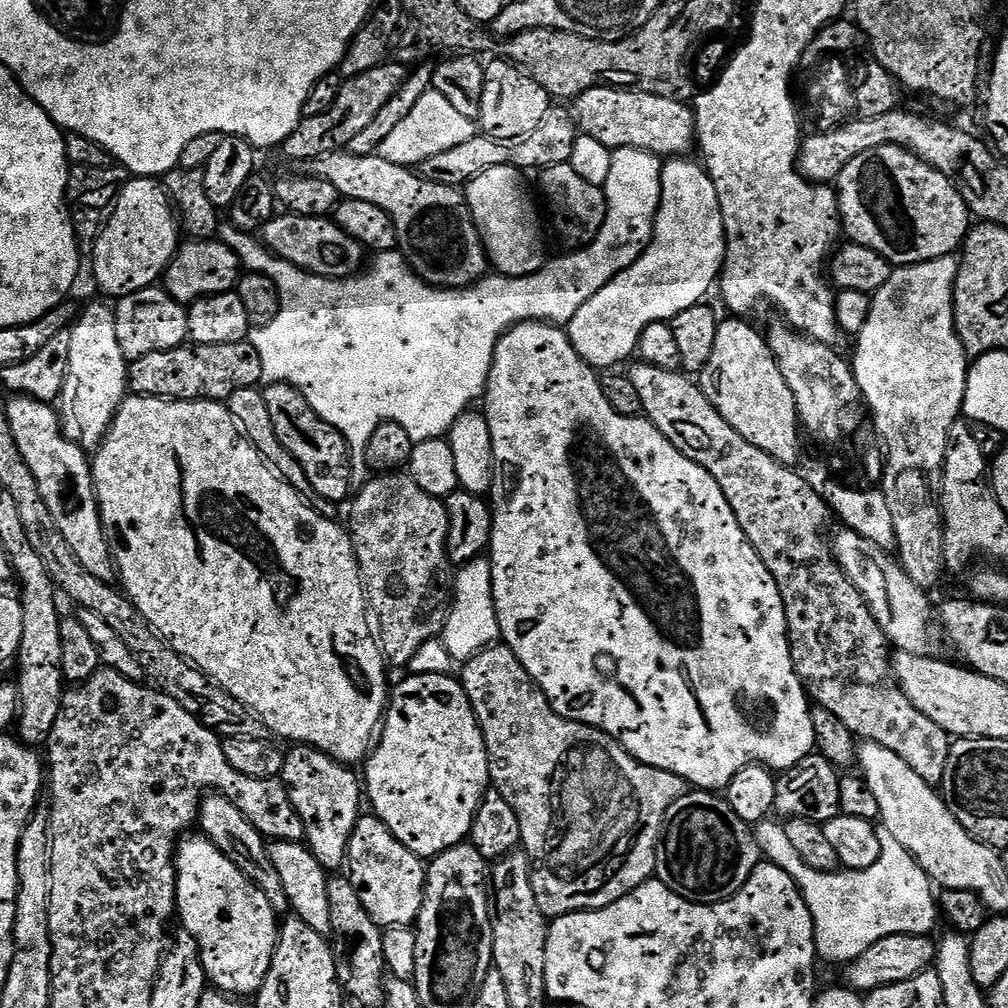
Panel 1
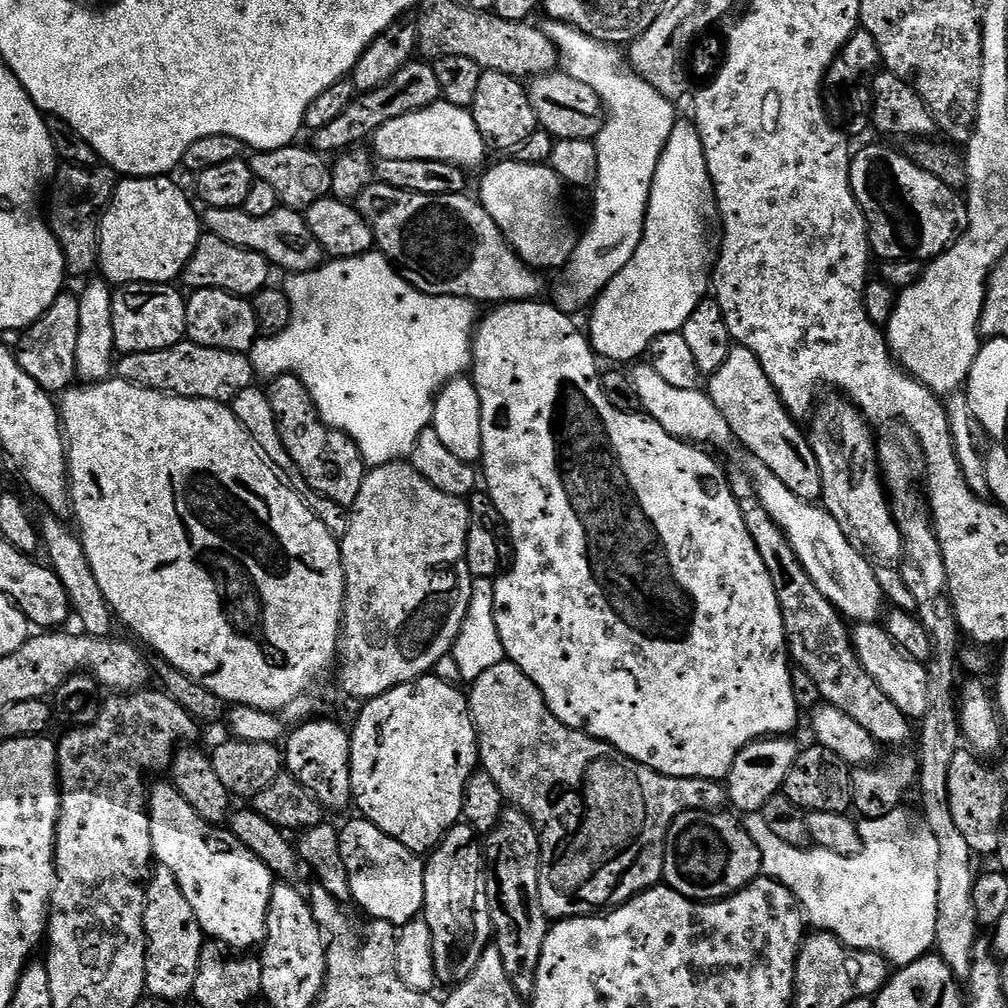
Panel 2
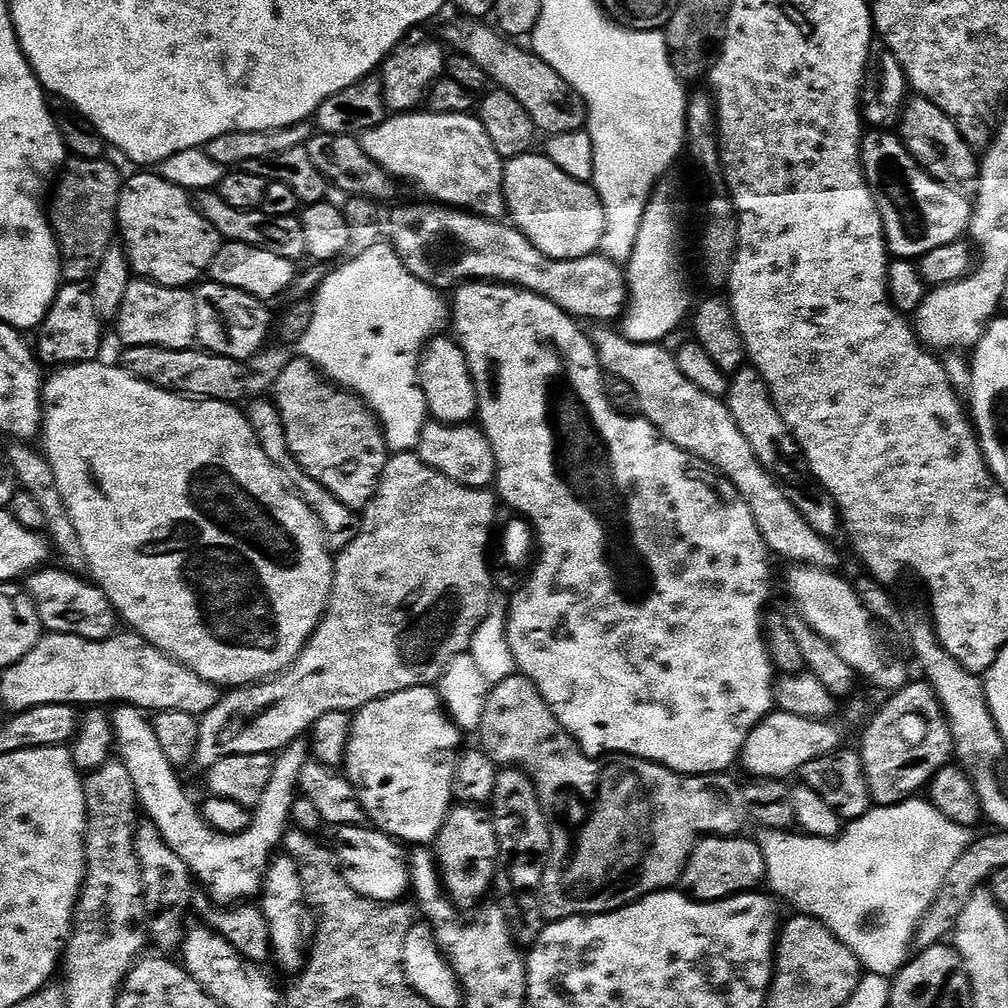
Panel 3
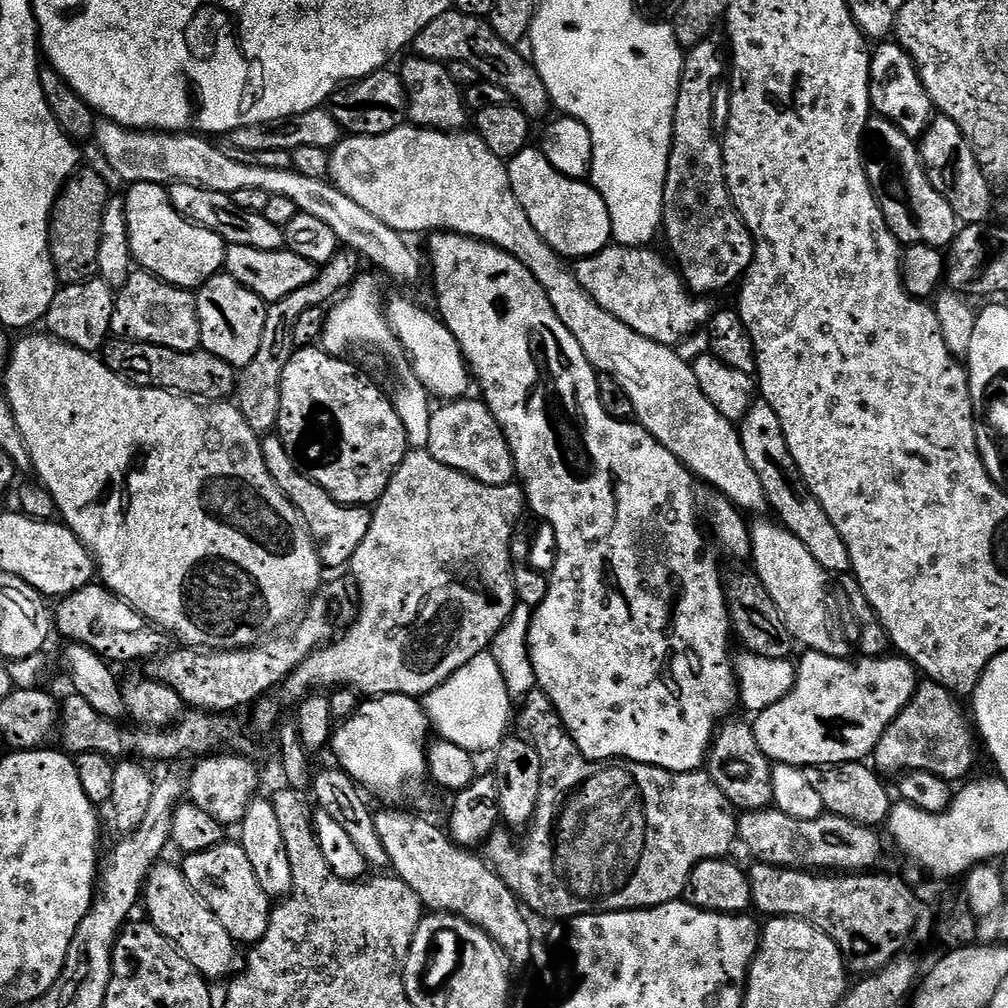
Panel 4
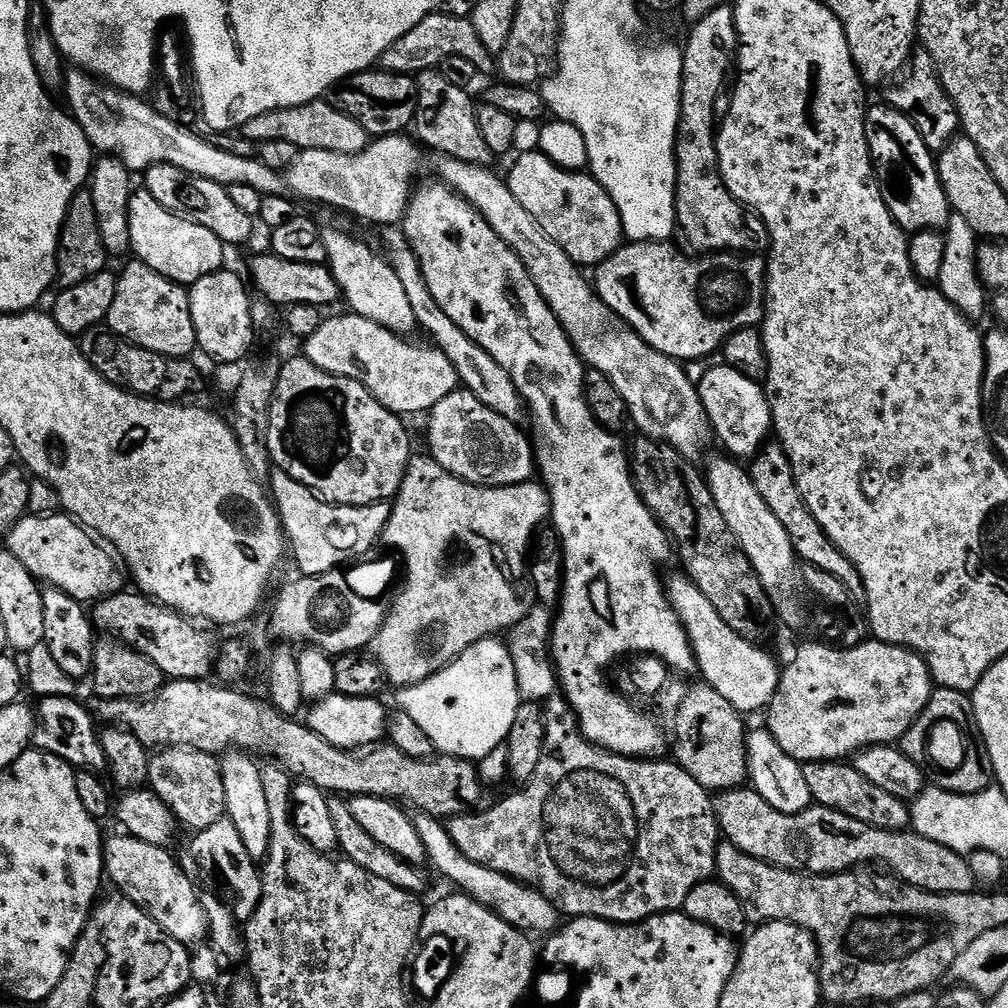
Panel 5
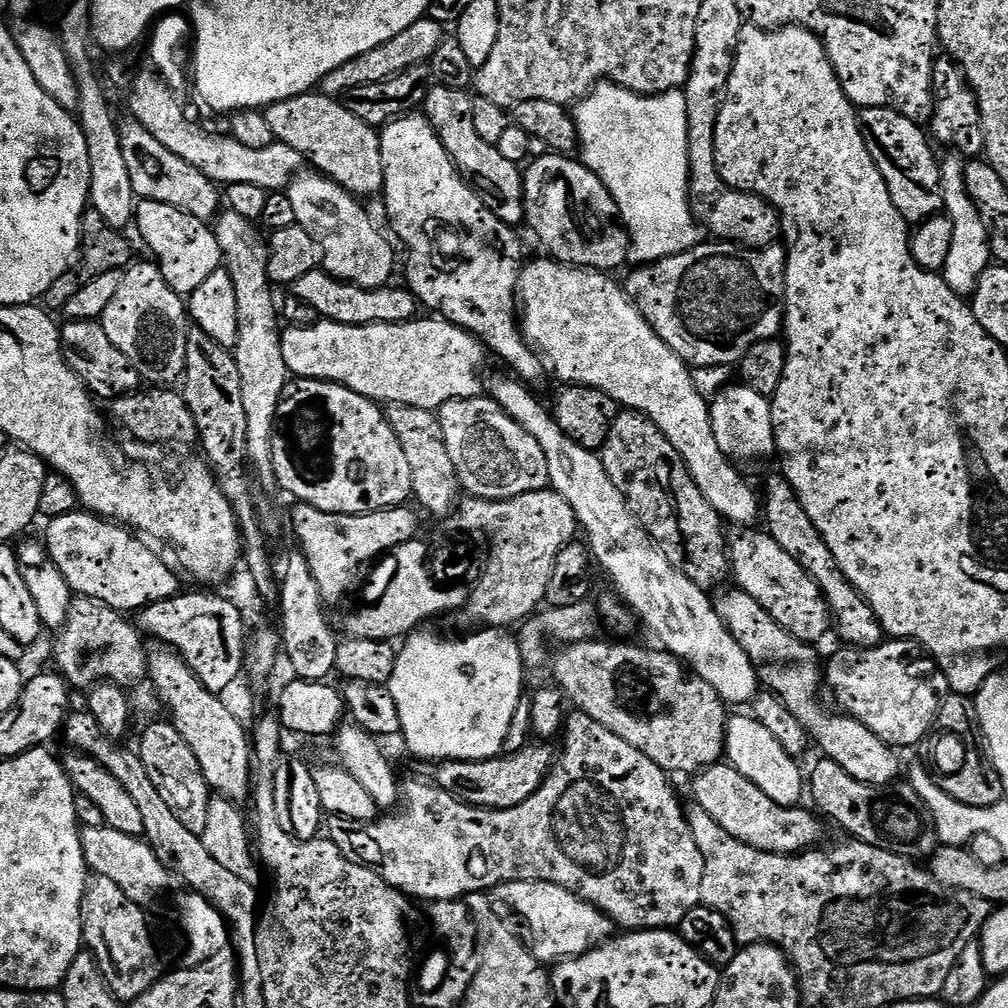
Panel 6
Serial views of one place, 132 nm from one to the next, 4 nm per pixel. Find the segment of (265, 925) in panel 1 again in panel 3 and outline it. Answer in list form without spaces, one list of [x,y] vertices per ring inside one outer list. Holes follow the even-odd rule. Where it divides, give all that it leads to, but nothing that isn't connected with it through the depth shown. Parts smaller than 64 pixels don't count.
[[[120,706],[111,713],[110,719],[114,748],[126,766],[130,788],[139,807],[142,812],[144,807],[144,812],[148,815],[145,817],[151,824],[158,826],[170,850],[174,850],[174,854],[186,862],[193,877],[199,883],[200,880],[204,883],[201,884],[203,891],[217,904],[225,906],[235,906],[259,897],[264,886],[264,873],[274,853],[281,847],[285,832],[290,828],[292,804],[298,798],[300,771],[310,759],[309,741],[304,738],[295,740],[275,757],[272,781],[270,786],[266,786],[266,794],[262,794],[256,803],[251,824],[237,836],[228,836],[211,828],[205,822],[201,809],[192,805],[192,800],[184,793],[184,784],[176,773],[179,772],[177,765],[172,764],[166,754],[162,754],[153,721],[141,709]]]

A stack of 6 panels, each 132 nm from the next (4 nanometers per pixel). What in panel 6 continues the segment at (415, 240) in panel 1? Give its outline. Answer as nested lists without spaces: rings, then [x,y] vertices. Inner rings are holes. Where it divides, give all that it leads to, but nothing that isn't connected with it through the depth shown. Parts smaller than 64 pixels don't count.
[[[711,242],[712,244],[697,243],[696,247],[689,252],[683,252],[677,256],[667,256],[661,260],[654,261],[653,264],[645,264],[635,269],[636,273],[629,278],[626,283],[626,291],[632,297],[632,303],[636,309],[644,315],[646,322],[650,322],[652,329],[684,360],[684,363],[696,368],[720,368],[723,364],[739,365],[740,359],[754,346],[754,342],[763,340],[774,340],[781,335],[784,327],[784,265],[786,263],[786,248],[783,243],[771,244],[768,248],[741,248],[739,244],[729,244],[727,242]]]

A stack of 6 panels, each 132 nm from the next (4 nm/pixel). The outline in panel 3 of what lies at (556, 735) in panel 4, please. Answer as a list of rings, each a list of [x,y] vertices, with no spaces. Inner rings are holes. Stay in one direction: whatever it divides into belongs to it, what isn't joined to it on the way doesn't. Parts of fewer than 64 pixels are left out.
[[[522,674],[506,678],[502,682],[491,685],[484,717],[478,729],[480,736],[479,747],[498,766],[521,768],[533,782],[536,783],[536,792],[540,796],[540,805],[545,816],[551,818],[550,824],[555,831],[552,833],[552,845],[548,851],[548,859],[544,861],[544,873],[540,883],[540,909],[545,921],[565,920],[571,916],[601,916],[604,912],[617,912],[635,900],[641,900],[652,892],[663,892],[681,883],[684,868],[688,865],[688,855],[696,841],[706,836],[735,836],[743,833],[744,823],[749,823],[750,817],[744,788],[736,785],[728,774],[713,774],[710,776],[682,776],[663,768],[661,764],[651,764],[648,760],[639,760],[637,756],[621,756],[613,754],[607,758],[588,756],[580,749],[579,744],[569,732],[558,722],[558,718],[550,710],[550,706],[542,698],[542,694]]]

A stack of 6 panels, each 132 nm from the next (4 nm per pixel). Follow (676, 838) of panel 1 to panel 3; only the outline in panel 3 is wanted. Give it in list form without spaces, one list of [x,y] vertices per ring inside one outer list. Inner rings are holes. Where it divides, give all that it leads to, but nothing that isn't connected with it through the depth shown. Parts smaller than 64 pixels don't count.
[[[743,835],[735,836],[706,836],[696,841],[691,854],[688,855],[688,865],[684,868],[682,888],[694,900],[725,900],[741,892],[751,892],[759,889],[766,880],[766,862],[759,844],[755,839],[743,840]]]

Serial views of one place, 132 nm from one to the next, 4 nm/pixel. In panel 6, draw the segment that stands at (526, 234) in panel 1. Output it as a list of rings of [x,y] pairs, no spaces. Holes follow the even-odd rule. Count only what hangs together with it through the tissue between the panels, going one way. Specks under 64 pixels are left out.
[[[545,154],[535,157],[523,169],[524,214],[527,227],[532,227],[537,238],[552,251],[549,252],[551,259],[578,268],[595,268],[611,273],[612,268],[620,268],[628,260],[628,229],[622,223],[620,207],[614,202],[610,190],[606,190],[604,183],[579,159],[572,159],[576,158],[568,154]]]

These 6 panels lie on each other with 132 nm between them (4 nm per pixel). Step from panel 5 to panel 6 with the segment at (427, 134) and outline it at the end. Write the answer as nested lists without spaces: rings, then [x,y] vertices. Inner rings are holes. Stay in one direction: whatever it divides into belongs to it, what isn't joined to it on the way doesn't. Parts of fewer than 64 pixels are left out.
[[[437,83],[429,88],[428,97],[422,105],[422,115],[430,122],[434,134],[442,142],[446,154],[456,163],[456,169],[465,180],[471,182],[478,189],[482,202],[497,216],[503,224],[520,226],[525,223],[524,214],[524,173],[521,165],[510,162],[501,154],[497,145],[490,142],[482,142],[478,129],[474,127],[474,102],[472,96],[465,89],[451,88],[445,84]]]

